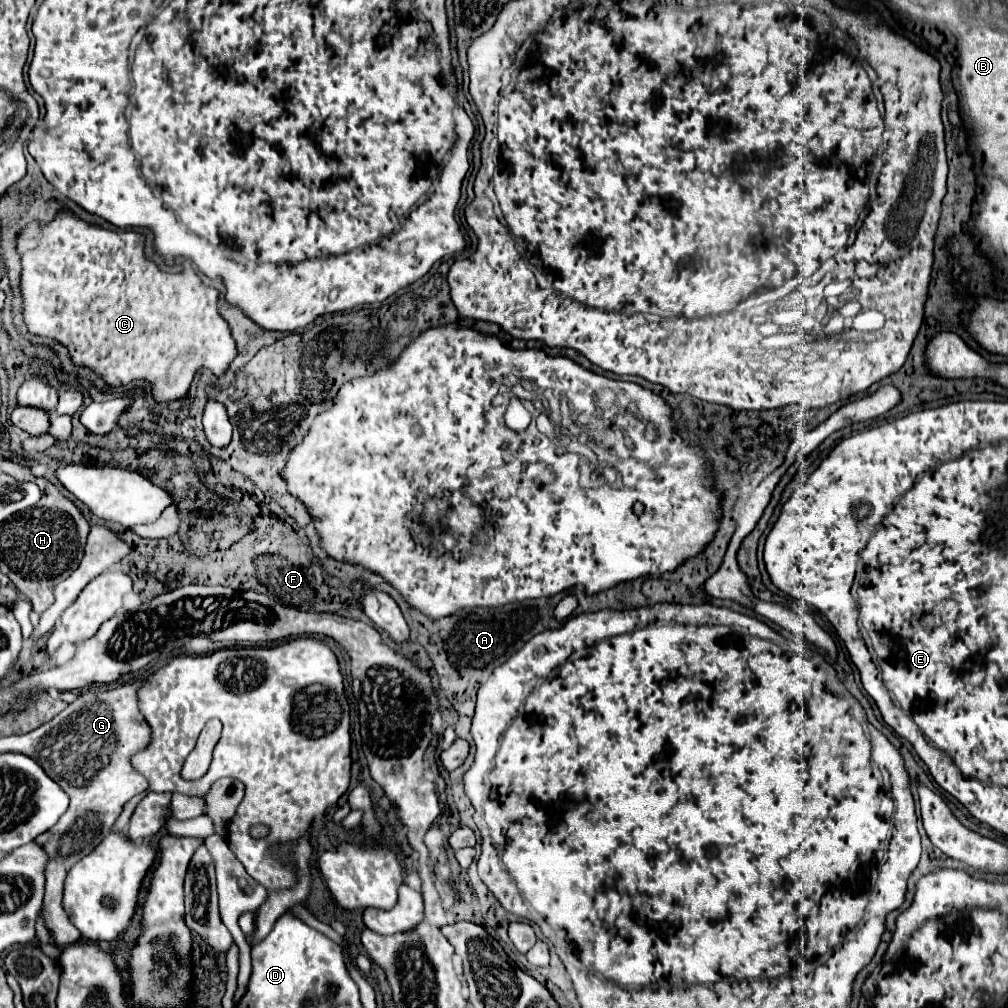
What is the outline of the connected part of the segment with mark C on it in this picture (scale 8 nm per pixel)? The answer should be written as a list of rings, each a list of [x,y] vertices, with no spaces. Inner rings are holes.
[[[60,212],[56,220],[52,220],[50,224],[42,226],[42,228],[38,224],[30,224],[18,238],[18,252],[22,254],[22,296],[24,296],[24,320],[26,320],[28,330],[34,334],[56,338],[58,342],[62,342],[70,350],[70,356],[76,364],[90,366],[110,386],[122,386],[122,384],[128,384],[128,382],[140,378],[140,380],[146,380],[152,384],[152,394],[156,400],[168,402],[168,400],[186,396],[186,390],[190,388],[190,382],[198,368],[210,368],[218,376],[228,368],[228,364],[236,356],[234,340],[230,336],[228,324],[218,316],[218,310],[216,310],[218,290],[204,288],[192,268],[184,268],[182,272],[164,272],[156,264],[148,262],[144,258],[144,236],[140,236],[132,230],[104,230],[100,226],[90,226],[90,224],[82,222],[72,212]]]

